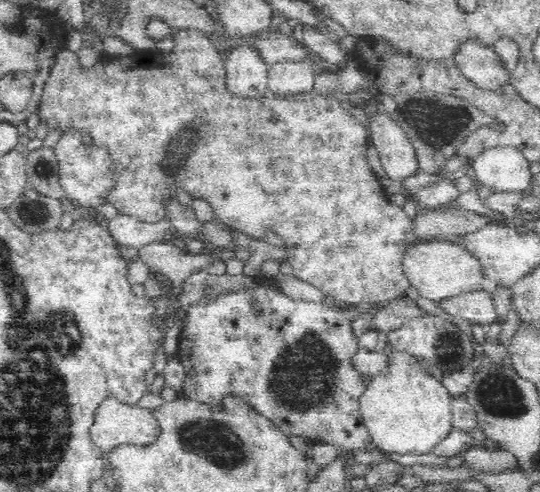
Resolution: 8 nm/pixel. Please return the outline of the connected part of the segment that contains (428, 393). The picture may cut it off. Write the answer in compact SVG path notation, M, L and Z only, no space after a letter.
M383 341L386 367L371 376L371 382L360 396L360 412L370 434L371 447L387 454L422 455L451 429L451 393L433 377L432 369L411 351L390 348Z

